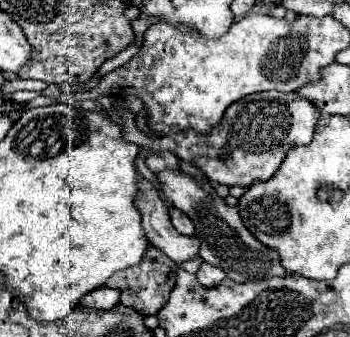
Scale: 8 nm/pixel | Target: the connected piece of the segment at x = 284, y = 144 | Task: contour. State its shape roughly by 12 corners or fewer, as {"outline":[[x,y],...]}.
{"outline":[[297,91],[235,101],[207,135],[193,129],[138,144],[171,151],[209,181],[267,181],[307,145],[319,109]]}

